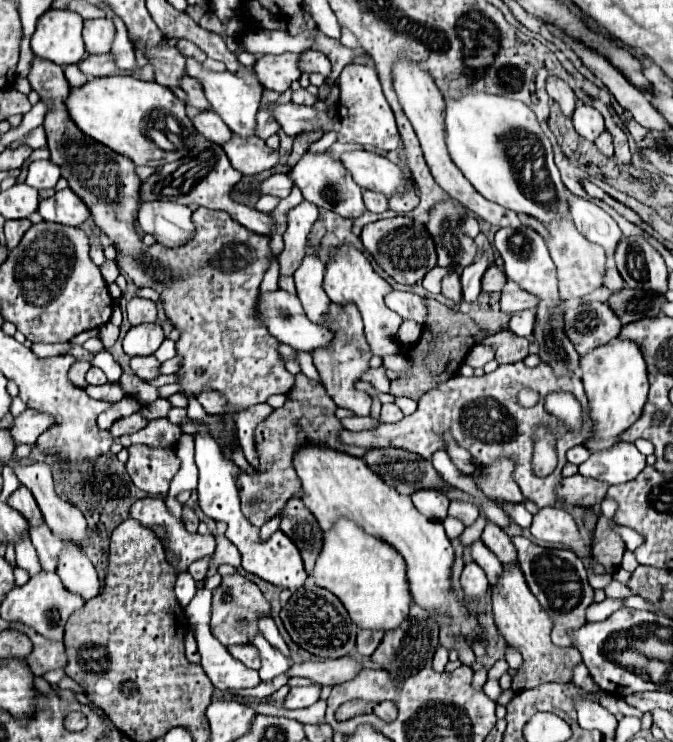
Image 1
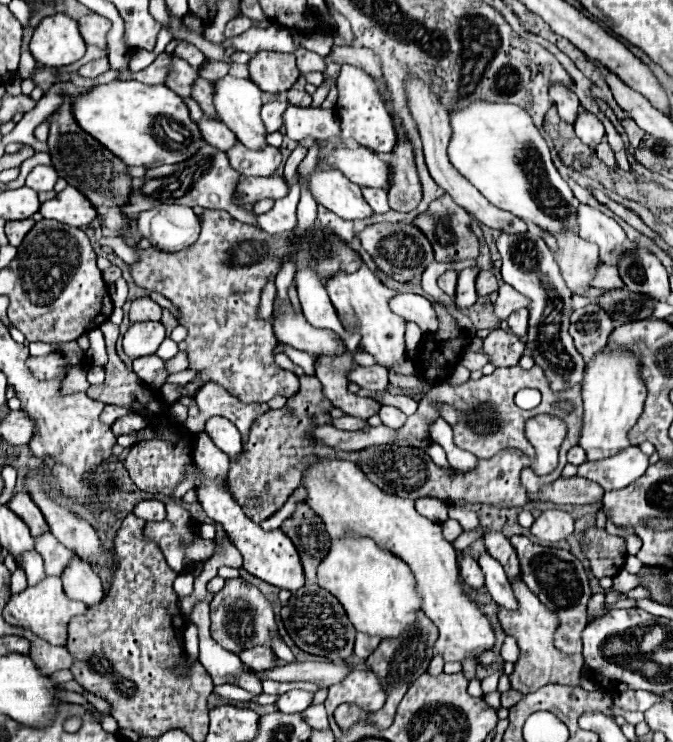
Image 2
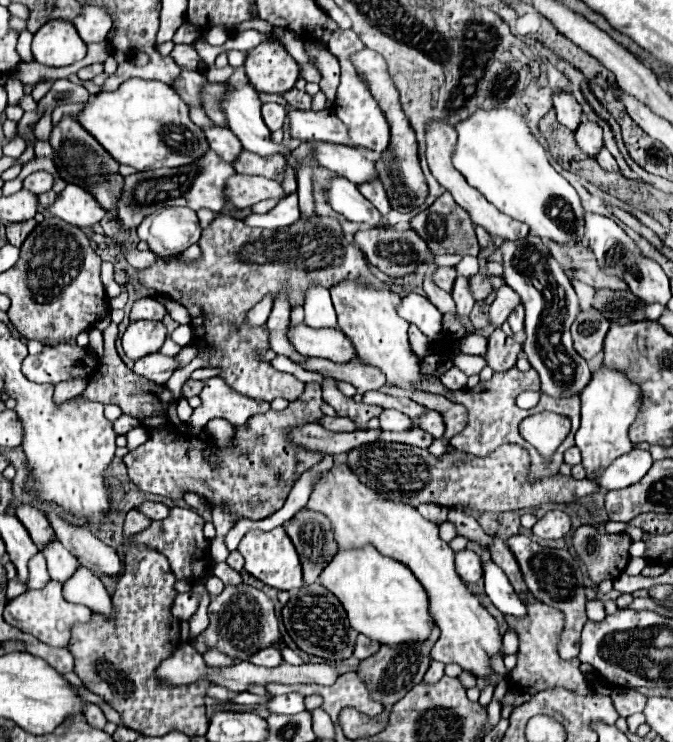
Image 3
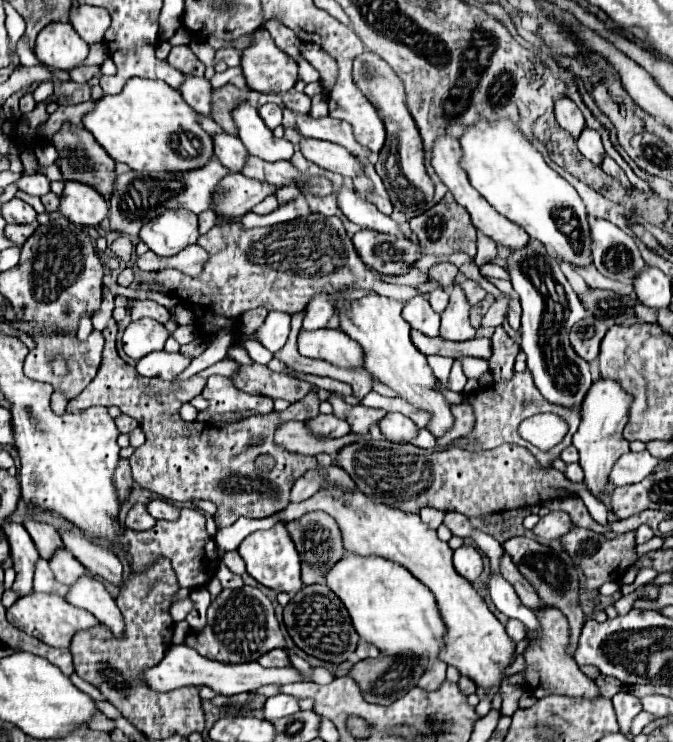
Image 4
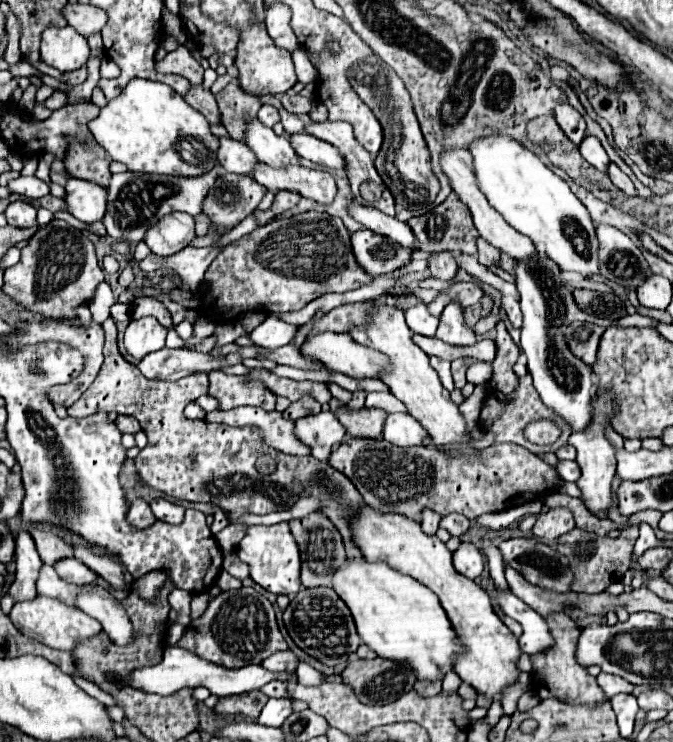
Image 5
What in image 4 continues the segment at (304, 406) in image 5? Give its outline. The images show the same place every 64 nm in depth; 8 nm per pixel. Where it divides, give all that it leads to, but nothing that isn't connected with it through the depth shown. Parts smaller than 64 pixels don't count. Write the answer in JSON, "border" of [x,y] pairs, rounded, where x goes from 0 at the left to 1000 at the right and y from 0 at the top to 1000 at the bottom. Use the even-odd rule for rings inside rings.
{"border":[[[163,431],[152,447],[158,464],[146,504],[116,536],[101,542],[101,553],[119,555],[131,547],[175,547],[181,558],[208,569],[208,577],[217,582],[217,598],[202,604],[202,612],[190,617],[199,650],[223,663],[264,677],[276,677],[282,671],[312,674],[321,679],[324,693],[351,693],[351,698],[395,698],[422,687],[428,682],[431,655],[452,636],[470,631],[470,620],[464,615],[443,615],[413,604],[413,598],[407,598],[407,582],[419,569],[464,566],[473,561],[473,531],[458,528],[422,555],[374,561],[330,580],[321,580],[312,571],[273,569],[264,558],[267,547],[303,526],[306,509],[285,507],[264,518],[247,518],[241,512],[217,512],[214,507],[205,507],[205,501],[172,474],[172,445],[172,434]],[[386,615],[398,615],[404,625],[398,631],[383,631]]]}

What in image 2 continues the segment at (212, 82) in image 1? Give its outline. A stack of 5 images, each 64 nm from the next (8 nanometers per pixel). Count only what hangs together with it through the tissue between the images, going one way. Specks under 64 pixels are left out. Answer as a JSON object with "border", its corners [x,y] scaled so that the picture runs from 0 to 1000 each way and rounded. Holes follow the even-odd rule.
{"border":[[[336,100],[333,105],[324,105],[315,111],[318,113],[318,143],[324,151],[324,159],[351,181],[351,186],[368,197],[368,199],[389,199],[395,197],[395,178],[392,167],[383,156],[386,143],[389,143],[389,121],[368,105],[348,105]]]}

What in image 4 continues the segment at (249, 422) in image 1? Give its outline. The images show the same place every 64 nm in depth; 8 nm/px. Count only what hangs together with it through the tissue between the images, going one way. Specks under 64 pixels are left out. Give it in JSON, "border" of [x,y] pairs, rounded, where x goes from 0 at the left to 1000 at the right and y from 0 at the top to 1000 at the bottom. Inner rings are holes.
{"border":[[[312,507],[300,534],[309,539],[309,550],[294,555],[291,569],[309,569],[321,558],[360,558],[366,553],[404,555],[401,536],[357,528],[336,507]]]}

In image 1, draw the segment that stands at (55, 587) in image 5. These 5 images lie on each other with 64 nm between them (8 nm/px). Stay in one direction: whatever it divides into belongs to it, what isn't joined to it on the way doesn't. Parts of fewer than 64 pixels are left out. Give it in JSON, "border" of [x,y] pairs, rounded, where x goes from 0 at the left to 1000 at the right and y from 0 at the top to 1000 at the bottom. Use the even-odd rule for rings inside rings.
{"border":[[[30,725],[24,730],[24,763],[39,765],[45,774],[53,774],[53,771],[62,768],[59,757],[56,757],[56,749],[53,749],[53,741],[45,733],[42,725]]]}

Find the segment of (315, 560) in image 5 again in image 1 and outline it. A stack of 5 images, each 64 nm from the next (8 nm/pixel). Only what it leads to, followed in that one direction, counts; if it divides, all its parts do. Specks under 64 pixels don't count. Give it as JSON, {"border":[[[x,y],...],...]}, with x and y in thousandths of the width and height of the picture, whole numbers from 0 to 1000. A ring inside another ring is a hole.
{"border":[[[434,668],[419,690],[416,690],[416,714],[437,728],[437,733],[449,744],[449,755],[455,768],[467,765],[470,749],[478,739],[478,712],[473,709],[470,698],[458,690],[446,671]]]}

